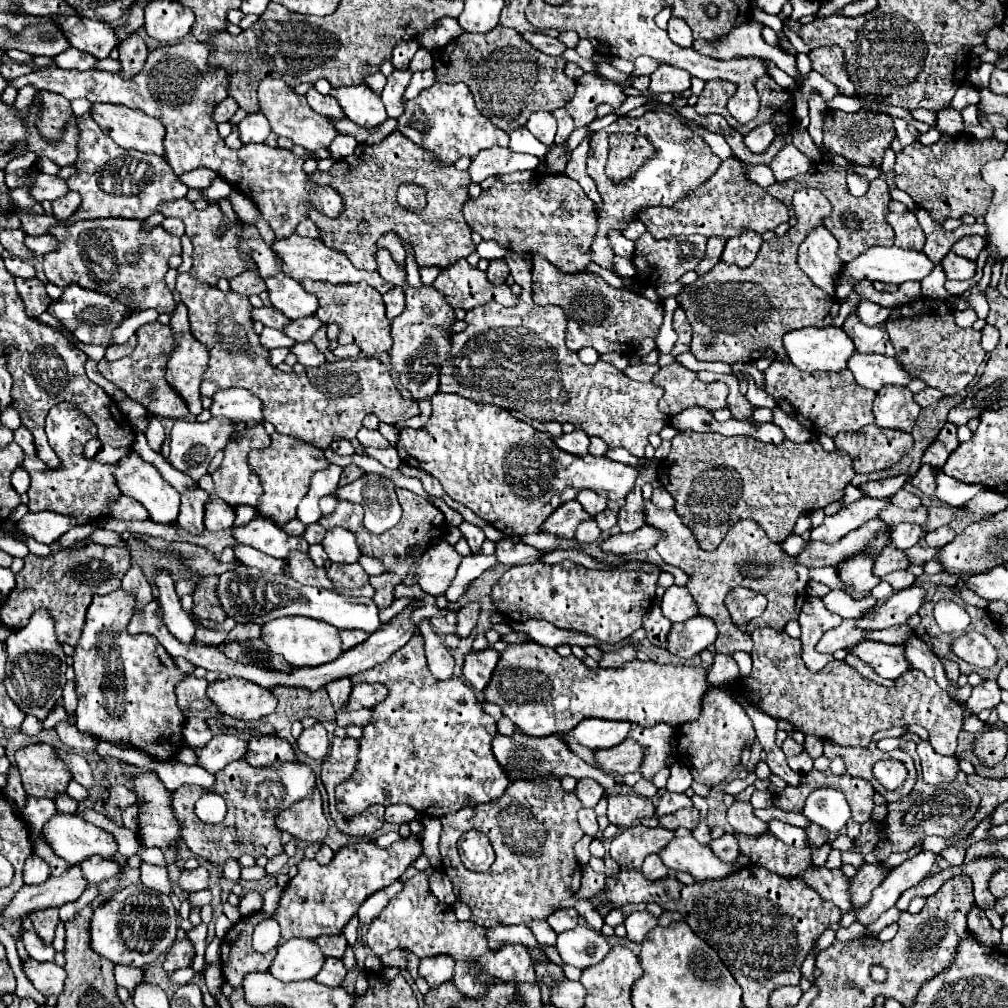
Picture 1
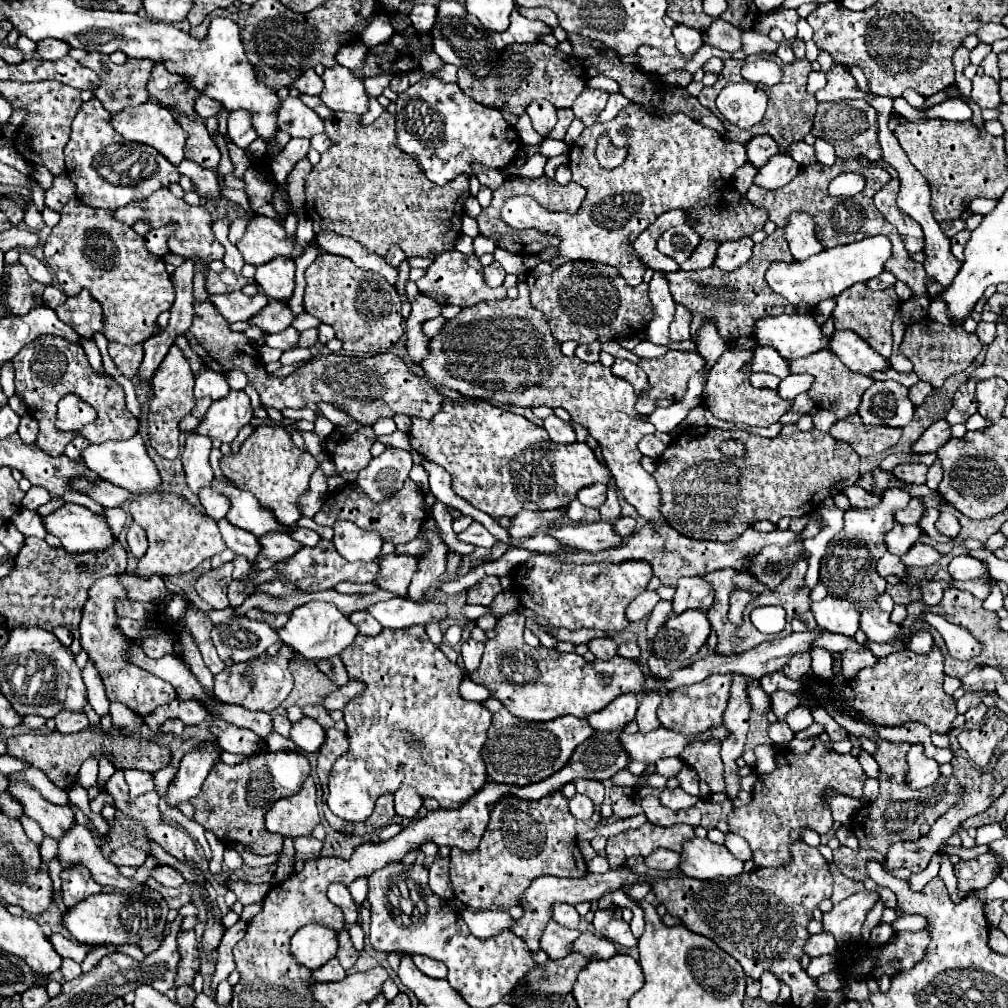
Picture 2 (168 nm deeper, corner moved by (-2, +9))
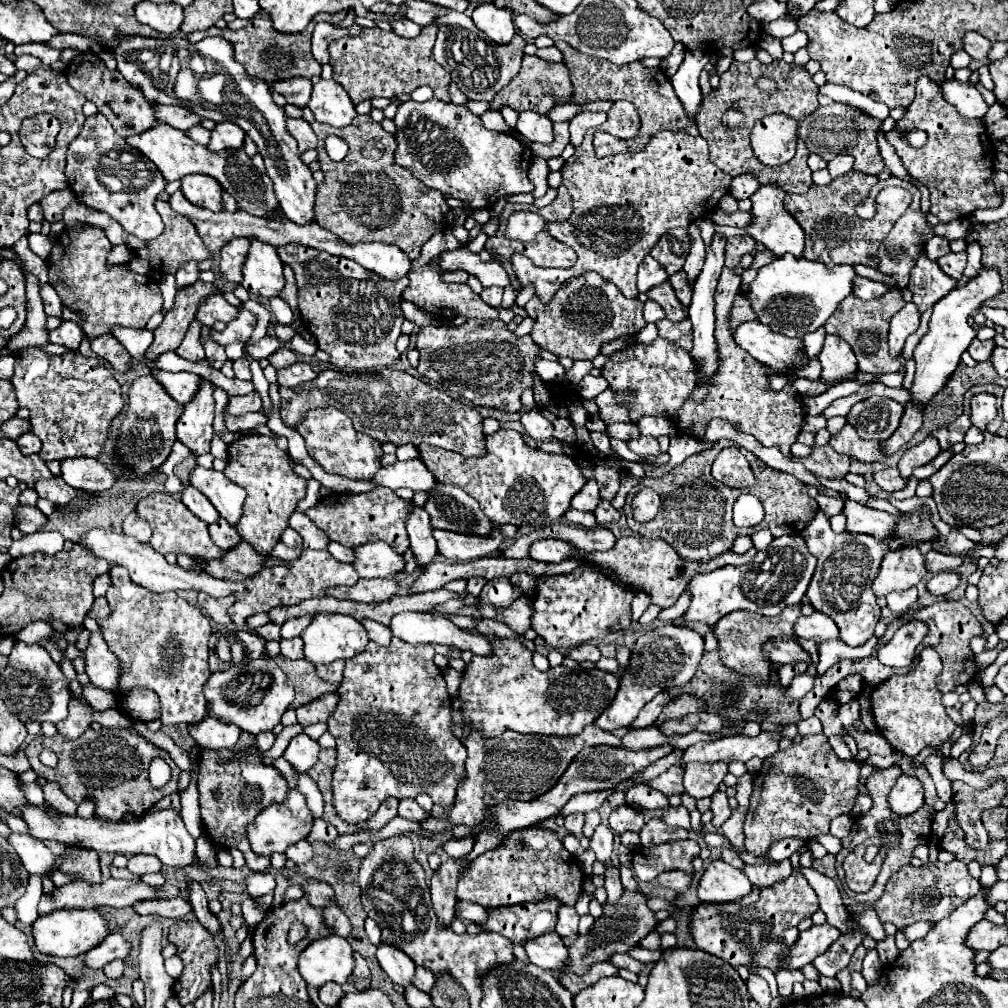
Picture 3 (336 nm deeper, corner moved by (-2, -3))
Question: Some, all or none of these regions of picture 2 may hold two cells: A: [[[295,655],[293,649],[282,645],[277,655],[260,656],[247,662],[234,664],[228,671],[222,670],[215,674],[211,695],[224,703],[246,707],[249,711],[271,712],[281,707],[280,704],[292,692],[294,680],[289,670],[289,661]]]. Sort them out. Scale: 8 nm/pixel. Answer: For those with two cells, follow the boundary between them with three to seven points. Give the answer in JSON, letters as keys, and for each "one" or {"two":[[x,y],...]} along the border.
{"A":"one"}

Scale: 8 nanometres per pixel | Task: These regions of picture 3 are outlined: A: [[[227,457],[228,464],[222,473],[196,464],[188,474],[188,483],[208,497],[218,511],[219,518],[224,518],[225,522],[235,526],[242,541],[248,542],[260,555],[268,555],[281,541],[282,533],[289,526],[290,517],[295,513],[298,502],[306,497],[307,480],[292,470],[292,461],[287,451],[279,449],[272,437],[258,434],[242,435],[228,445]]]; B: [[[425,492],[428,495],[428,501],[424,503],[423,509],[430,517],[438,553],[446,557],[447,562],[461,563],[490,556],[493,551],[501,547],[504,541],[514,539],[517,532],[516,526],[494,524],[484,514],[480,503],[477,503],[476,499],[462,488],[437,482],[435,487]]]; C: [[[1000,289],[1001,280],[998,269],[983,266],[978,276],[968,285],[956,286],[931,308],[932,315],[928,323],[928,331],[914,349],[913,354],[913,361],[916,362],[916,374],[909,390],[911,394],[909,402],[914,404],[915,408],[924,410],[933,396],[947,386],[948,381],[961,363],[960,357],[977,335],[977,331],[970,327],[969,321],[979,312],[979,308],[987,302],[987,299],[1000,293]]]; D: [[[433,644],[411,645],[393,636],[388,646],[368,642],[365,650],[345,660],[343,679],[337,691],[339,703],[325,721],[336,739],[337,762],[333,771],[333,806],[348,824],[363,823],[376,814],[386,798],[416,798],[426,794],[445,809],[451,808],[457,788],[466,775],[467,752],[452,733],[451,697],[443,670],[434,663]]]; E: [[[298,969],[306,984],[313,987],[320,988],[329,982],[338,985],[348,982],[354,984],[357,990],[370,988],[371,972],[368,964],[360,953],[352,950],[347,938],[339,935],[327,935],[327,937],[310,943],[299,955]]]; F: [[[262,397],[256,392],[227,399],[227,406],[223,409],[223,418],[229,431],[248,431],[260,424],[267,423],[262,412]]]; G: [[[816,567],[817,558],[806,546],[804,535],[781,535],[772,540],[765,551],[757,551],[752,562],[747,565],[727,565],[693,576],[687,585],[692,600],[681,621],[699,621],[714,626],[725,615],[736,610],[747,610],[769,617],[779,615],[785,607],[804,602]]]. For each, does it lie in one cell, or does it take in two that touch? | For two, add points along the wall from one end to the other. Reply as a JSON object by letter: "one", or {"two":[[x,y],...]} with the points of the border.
{"A":{"two":[[223,472],[227,478],[240,486],[245,492],[242,511],[235,525]]},"B":{"two":[[499,527],[485,537],[475,534],[462,534],[447,529],[433,529]]},"C":"one","D":"one","E":{"two":[[355,952],[353,954],[354,965],[347,981]]},"F":{"two":[[226,408],[233,415],[249,413],[251,411],[261,412]]},"G":"one"}

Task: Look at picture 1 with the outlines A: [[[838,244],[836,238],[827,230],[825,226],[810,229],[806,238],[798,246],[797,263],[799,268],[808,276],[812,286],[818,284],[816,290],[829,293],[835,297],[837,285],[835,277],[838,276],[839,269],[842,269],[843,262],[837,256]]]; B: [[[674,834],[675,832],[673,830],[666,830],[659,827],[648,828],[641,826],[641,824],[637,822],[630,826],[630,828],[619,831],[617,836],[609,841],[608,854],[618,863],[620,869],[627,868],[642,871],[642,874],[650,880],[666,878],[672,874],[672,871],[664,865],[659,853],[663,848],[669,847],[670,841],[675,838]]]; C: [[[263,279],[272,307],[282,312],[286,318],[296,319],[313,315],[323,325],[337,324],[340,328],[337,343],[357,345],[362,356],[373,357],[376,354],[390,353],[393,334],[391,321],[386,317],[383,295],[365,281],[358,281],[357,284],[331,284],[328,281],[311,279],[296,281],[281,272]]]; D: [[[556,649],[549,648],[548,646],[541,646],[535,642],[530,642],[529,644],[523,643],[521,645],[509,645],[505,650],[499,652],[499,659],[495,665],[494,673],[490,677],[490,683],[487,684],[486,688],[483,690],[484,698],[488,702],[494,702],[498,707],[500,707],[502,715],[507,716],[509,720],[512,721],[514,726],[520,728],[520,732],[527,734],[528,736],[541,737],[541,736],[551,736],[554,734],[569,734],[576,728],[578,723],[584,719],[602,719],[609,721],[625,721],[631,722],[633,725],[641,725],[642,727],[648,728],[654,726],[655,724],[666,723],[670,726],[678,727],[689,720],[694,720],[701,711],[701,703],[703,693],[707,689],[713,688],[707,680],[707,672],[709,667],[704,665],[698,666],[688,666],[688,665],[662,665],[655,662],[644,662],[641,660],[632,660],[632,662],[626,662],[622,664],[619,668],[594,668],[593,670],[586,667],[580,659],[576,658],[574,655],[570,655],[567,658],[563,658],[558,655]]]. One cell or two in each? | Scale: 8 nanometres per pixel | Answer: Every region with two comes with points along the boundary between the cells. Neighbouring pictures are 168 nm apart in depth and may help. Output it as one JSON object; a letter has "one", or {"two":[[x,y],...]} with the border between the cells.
{"A":"one","B":{"two":[[658,854],[651,853],[641,863],[641,870]]},"C":{"two":[[299,281],[317,300],[318,305],[313,315]]},"D":"one"}

